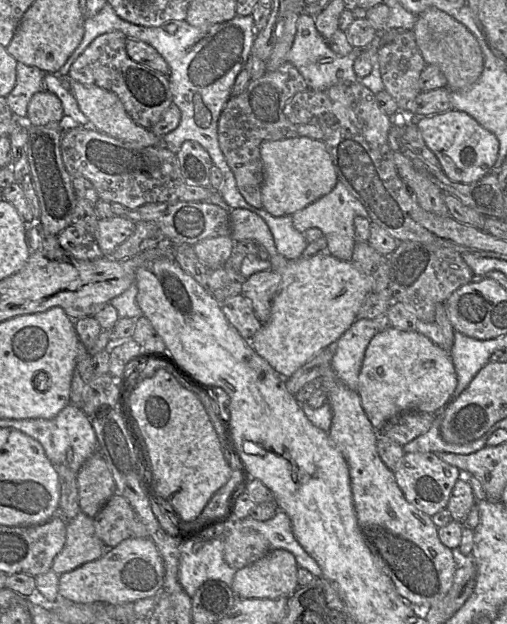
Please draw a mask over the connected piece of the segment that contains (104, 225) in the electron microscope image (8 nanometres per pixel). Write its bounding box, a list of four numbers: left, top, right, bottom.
[94,216,135,258]

